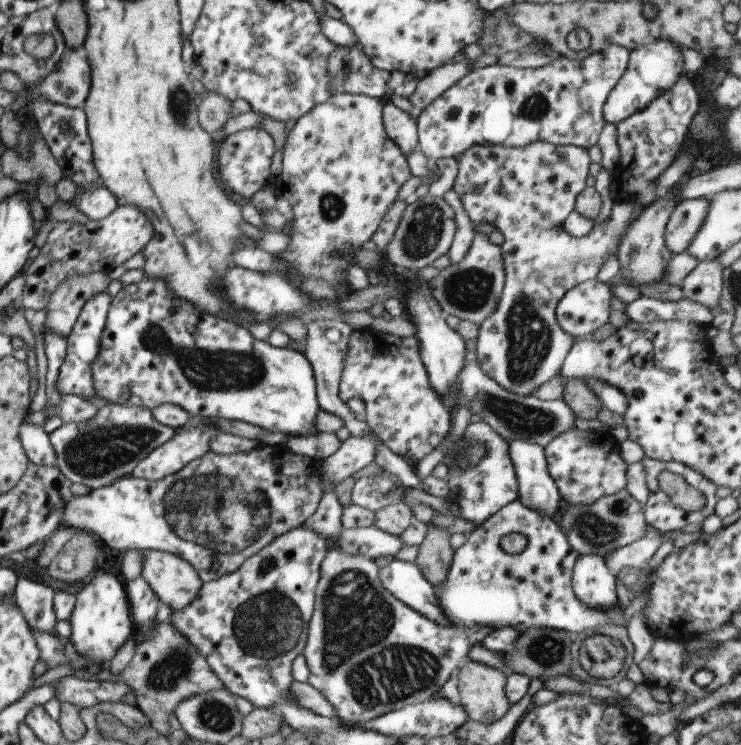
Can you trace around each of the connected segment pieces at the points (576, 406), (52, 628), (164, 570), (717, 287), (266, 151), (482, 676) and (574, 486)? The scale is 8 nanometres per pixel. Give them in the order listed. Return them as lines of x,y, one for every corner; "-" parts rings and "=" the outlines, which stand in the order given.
582,379
566,380
562,400
579,419
594,419
600,409
600,400
=
28,578
17,580
13,596
22,617
28,622
30,631
59,637
56,631
59,621
53,610
55,594
49,585
42,582
32,582
=
144,551
142,577
172,612
190,607
201,592
203,581
196,569
179,555
163,551
=
717,259
698,263
682,282
684,297
696,303
700,302
706,306
707,311
718,307
718,304
722,304
723,270
=
262,127
239,131
220,139
218,164
226,190
239,199
249,199
268,184
272,158
275,154
273,139
=
472,660
460,670
460,703
471,720
490,725
510,711
505,694
507,678
504,671
=
571,429
545,447
548,473
564,503
590,505
602,496
625,489
627,464
621,458
619,446
609,431

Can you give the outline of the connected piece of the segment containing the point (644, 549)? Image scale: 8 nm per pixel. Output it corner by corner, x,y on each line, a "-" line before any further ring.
662,533
656,534
654,538
644,536
631,544
617,549
609,559
605,558
606,566
608,566
614,577
624,567
632,567
642,571
649,566
649,560
658,551
663,542

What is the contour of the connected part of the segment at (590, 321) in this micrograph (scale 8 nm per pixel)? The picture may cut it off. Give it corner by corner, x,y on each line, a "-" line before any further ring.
588,280
574,286
558,302
555,318
559,328
570,337
593,334
609,322
612,287

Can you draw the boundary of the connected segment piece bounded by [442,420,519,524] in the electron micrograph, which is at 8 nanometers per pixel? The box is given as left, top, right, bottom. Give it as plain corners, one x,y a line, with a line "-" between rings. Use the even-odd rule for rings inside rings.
481,420
480,422
469,424
464,438
467,443
483,443
487,449
487,454
477,467
470,467
466,471
462,471
451,460
451,457
444,457
442,462
449,468
447,482
449,483
450,493
448,499
460,506
460,517
476,524
482,524
493,515
496,515
498,510
519,499
518,480
508,453
509,444
486,422

